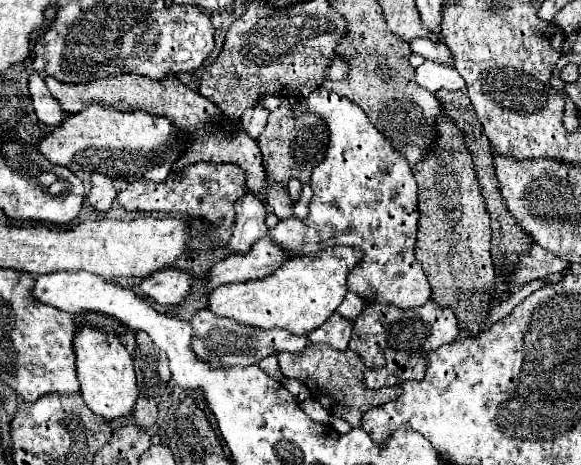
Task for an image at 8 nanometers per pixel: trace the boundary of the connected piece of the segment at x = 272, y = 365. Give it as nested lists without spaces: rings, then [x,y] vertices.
[[[272,355],[272,357],[266,357],[264,361],[260,361],[258,363],[258,367],[268,375],[268,377],[272,377],[272,379],[276,379],[276,381],[282,381],[284,379],[284,375],[280,373],[280,367],[278,367],[278,357],[276,355]]]

